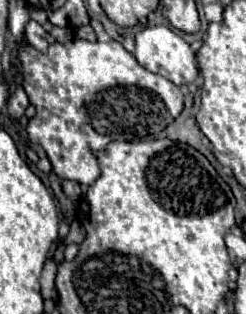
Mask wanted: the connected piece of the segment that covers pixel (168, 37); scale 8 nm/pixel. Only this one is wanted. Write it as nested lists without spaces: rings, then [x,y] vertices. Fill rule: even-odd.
[[[164,25],[146,27],[140,33],[136,33],[134,57],[138,59],[138,63],[142,67],[146,67],[152,73],[158,73],[158,75],[166,77],[174,85],[184,85],[184,83],[190,85],[198,77],[198,63],[196,63],[194,51],[190,49],[190,45],[178,33],[174,33],[172,29],[168,29]]]

